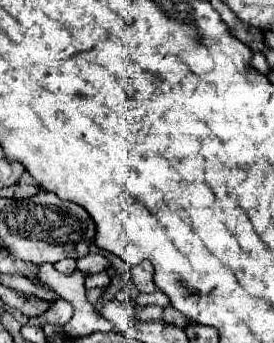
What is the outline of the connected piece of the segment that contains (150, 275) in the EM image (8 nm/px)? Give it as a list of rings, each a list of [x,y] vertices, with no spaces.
[[[134,266],[130,274],[132,274],[132,282],[136,284],[136,288],[138,288],[140,292],[150,294],[150,292],[156,290],[156,286],[154,286],[154,270],[152,270],[152,266]]]

